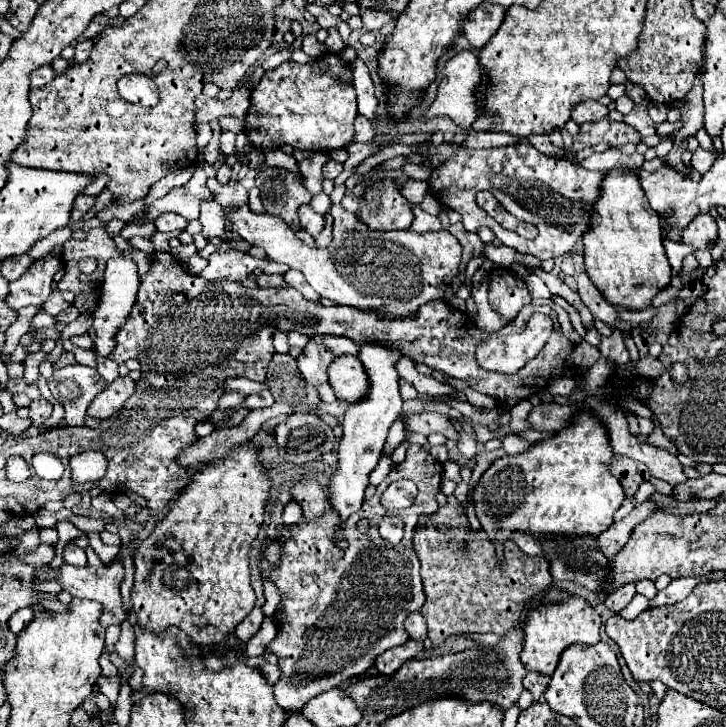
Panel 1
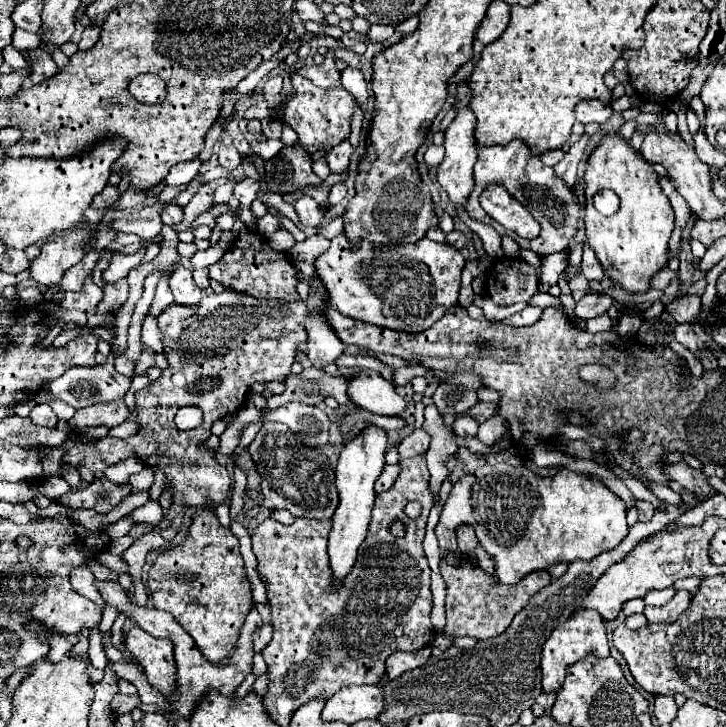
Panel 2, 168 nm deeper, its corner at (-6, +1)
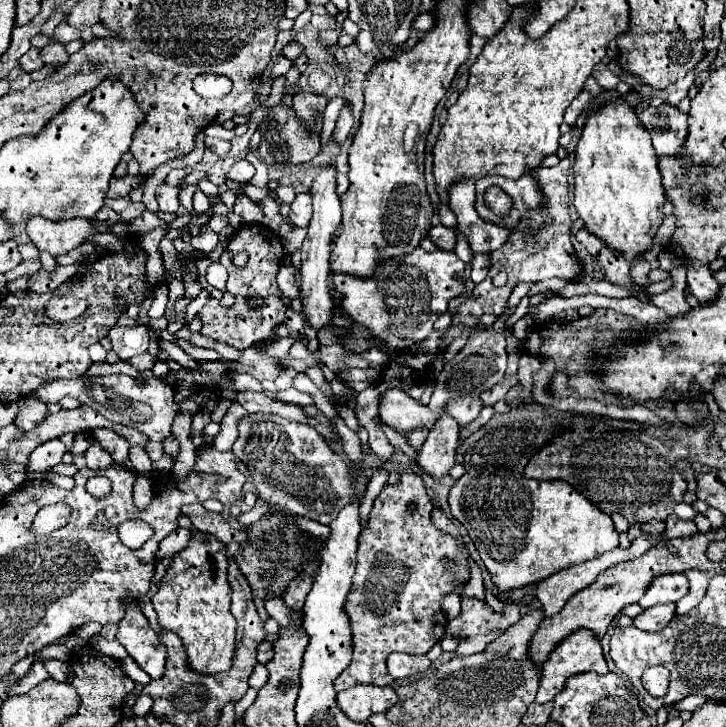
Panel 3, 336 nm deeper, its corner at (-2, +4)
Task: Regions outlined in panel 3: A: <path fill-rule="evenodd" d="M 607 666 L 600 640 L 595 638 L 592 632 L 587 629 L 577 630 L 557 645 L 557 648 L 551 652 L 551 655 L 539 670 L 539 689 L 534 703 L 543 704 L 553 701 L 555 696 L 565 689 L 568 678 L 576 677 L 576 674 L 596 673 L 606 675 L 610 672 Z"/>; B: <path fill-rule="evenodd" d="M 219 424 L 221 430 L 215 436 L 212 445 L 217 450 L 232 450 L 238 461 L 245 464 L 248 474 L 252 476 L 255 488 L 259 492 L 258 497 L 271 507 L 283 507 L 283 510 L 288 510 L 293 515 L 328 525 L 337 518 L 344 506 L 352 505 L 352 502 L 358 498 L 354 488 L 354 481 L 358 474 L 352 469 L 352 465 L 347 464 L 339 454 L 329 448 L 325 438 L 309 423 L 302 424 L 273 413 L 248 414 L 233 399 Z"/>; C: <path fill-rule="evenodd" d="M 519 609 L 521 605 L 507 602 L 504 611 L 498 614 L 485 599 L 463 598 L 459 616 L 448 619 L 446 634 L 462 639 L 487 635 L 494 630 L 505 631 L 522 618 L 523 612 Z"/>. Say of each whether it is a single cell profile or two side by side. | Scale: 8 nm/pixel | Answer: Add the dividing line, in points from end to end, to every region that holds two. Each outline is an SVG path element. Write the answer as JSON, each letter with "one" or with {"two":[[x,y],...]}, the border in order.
{"A":"one","B":{"two":[[247,414],[236,424],[237,436],[231,446],[232,449]]},"C":"one"}

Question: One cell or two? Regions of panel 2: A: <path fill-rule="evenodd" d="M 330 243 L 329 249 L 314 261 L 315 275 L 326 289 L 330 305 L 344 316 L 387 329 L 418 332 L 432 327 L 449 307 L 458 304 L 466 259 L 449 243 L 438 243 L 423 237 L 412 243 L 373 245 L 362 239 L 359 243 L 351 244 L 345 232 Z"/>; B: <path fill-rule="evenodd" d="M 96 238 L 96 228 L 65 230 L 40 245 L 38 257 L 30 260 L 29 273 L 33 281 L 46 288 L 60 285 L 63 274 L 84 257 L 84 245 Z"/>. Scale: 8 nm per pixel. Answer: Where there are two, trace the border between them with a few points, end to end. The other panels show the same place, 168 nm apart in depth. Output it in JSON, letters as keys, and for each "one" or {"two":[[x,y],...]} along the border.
{"A":"one","B":"one"}

